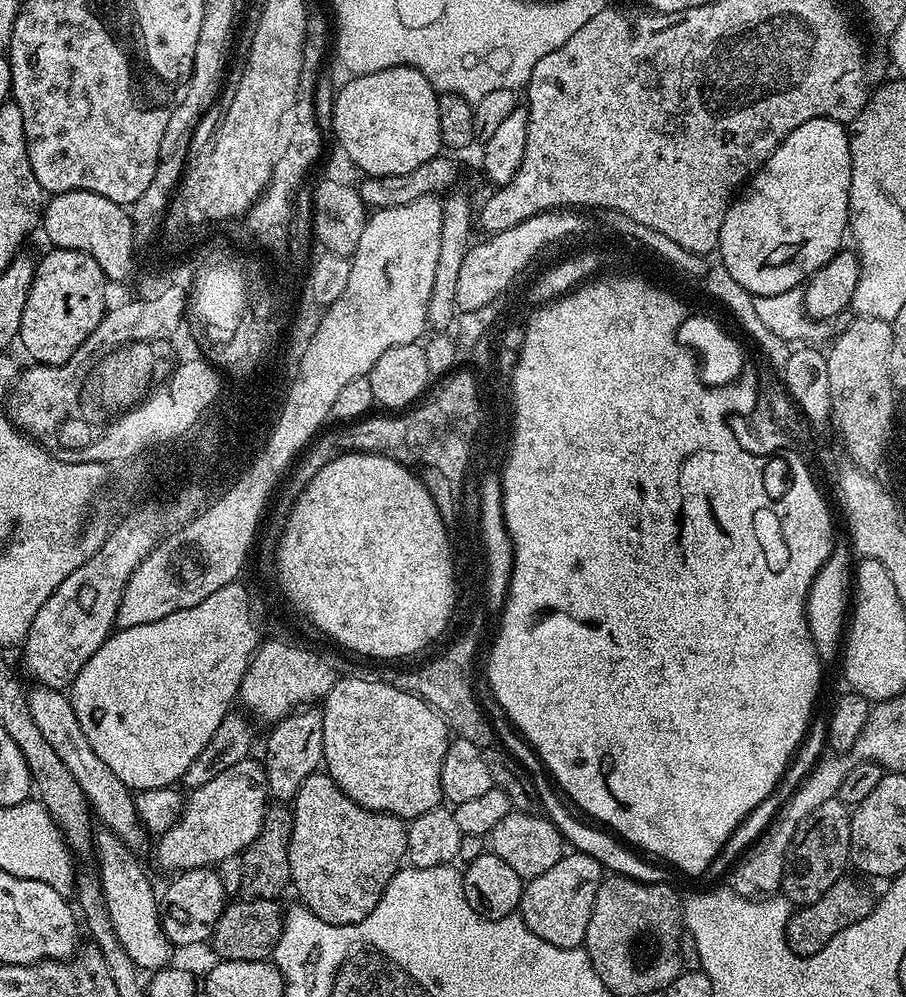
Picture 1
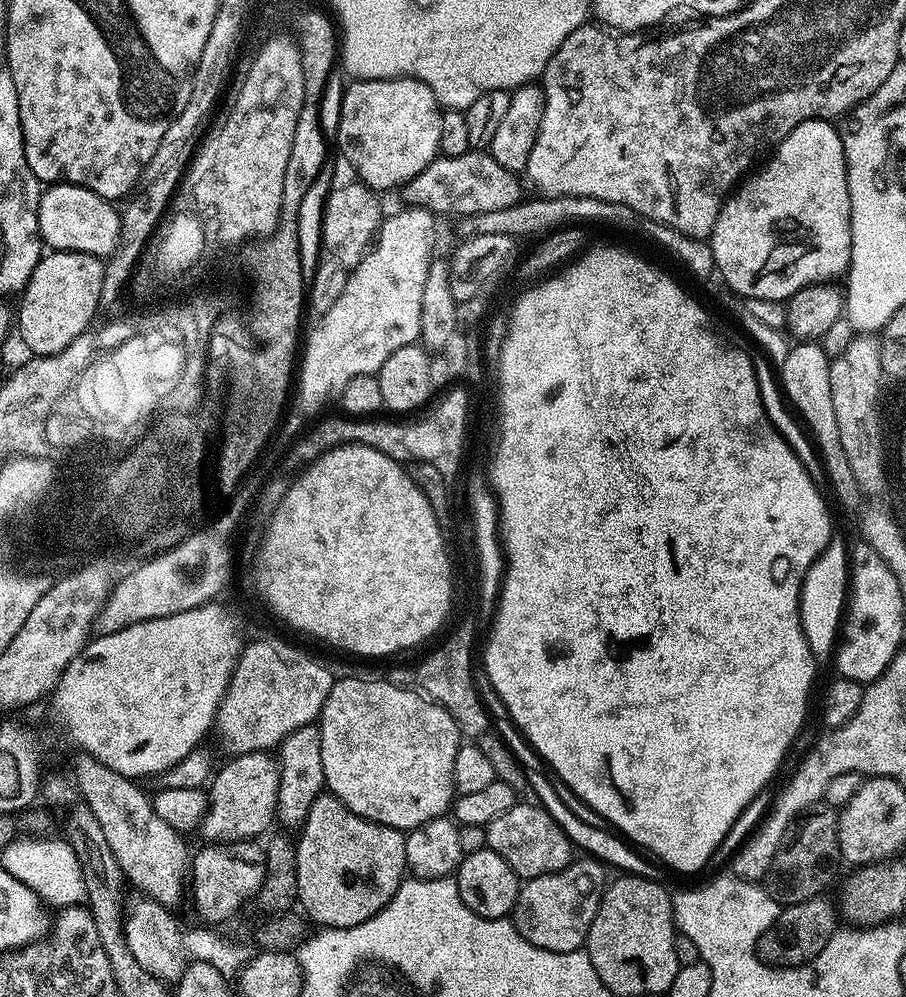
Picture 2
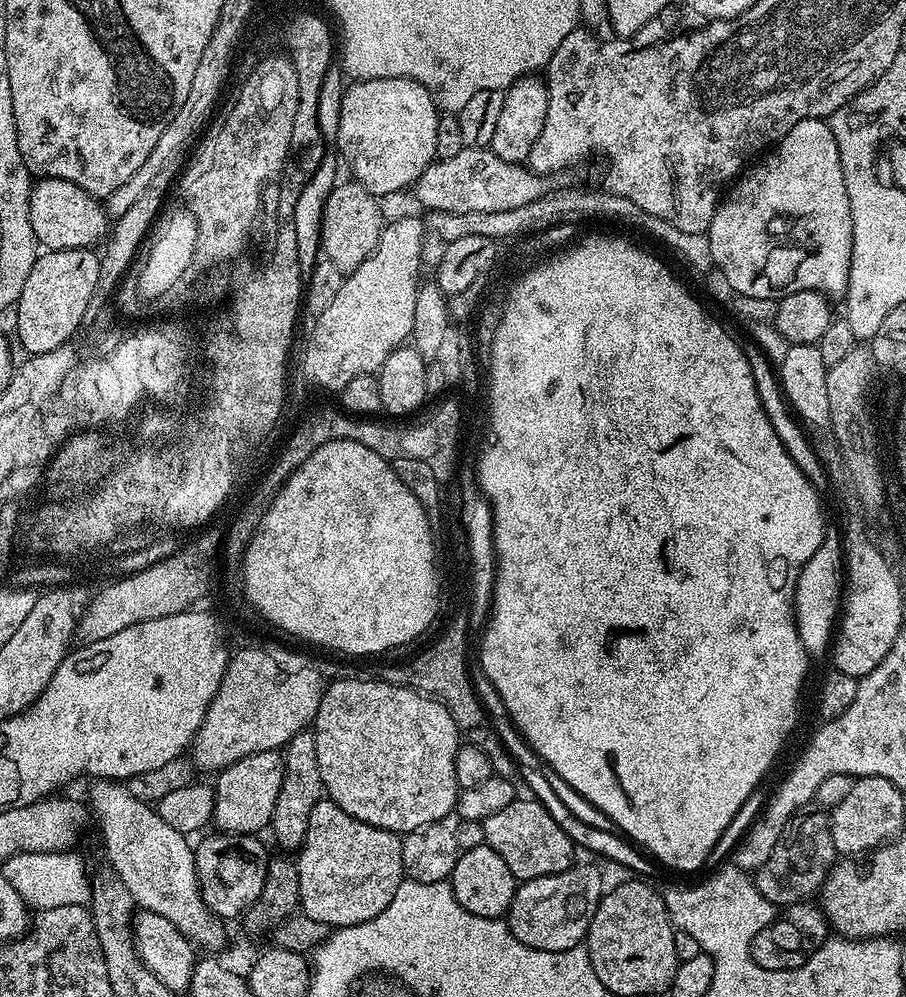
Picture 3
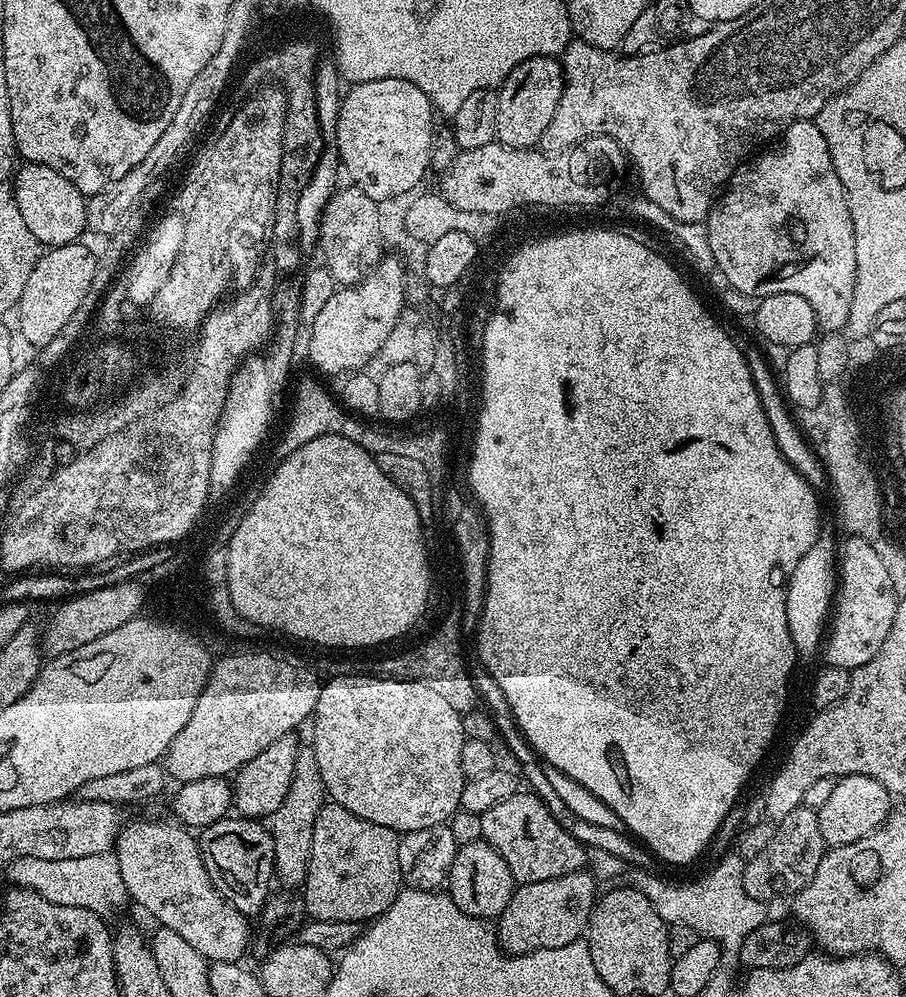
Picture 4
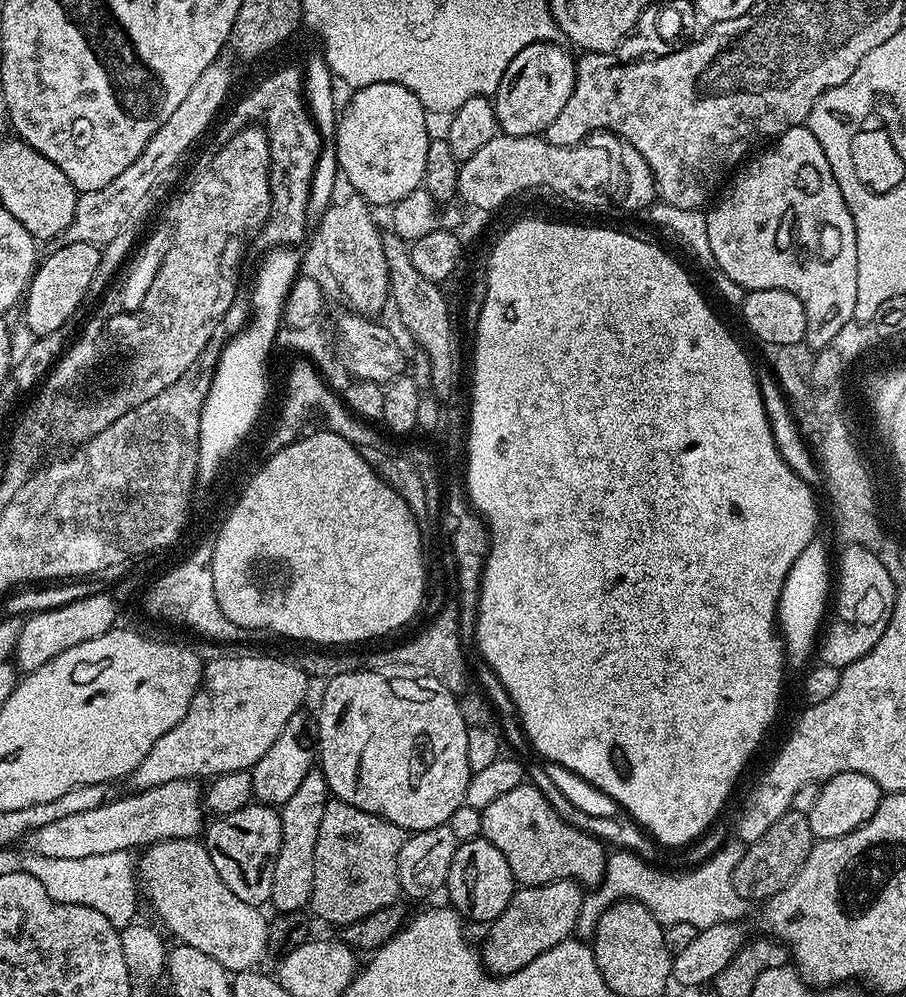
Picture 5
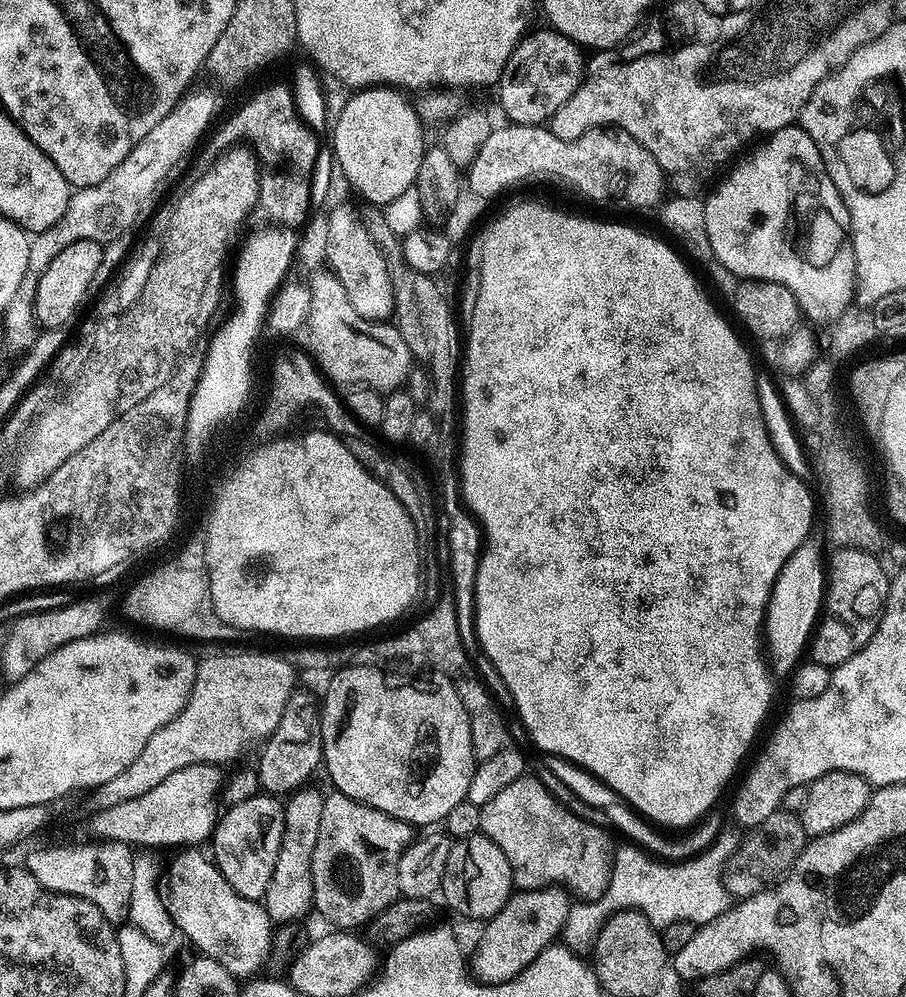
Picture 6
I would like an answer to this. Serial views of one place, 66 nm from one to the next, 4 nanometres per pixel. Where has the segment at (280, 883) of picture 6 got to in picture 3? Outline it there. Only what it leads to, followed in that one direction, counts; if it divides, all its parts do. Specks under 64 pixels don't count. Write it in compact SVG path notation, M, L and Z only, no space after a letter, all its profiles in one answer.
M305 730L290 738L282 749L284 758L284 777L282 790L278 790L278 802L274 806L274 814L270 832L276 835L276 840L284 848L299 849L304 841L306 826L310 822L310 810L325 795L322 774L318 770L318 746L315 735Z

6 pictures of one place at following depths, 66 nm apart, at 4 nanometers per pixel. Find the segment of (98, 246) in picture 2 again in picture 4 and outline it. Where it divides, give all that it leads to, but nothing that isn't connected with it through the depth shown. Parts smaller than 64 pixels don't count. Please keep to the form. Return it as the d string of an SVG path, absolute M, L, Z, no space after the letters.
M25 163L24 169L14 176L14 191L18 210L22 218L26 218L26 226L30 234L34 234L37 244L48 248L57 248L63 244L74 244L86 232L88 209L86 197L74 187L58 170L50 170L50 166Z

